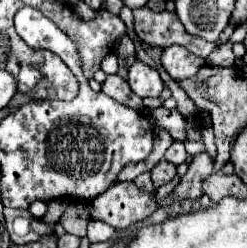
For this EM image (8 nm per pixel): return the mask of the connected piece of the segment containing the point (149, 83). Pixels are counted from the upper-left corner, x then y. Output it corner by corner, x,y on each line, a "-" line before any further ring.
136,61
128,71
128,85
138,97
160,97
164,83
160,73
142,61

